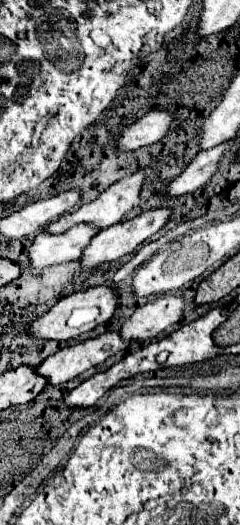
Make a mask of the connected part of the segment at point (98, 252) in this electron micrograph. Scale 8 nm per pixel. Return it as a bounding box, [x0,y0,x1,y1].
[82,208,174,268]

